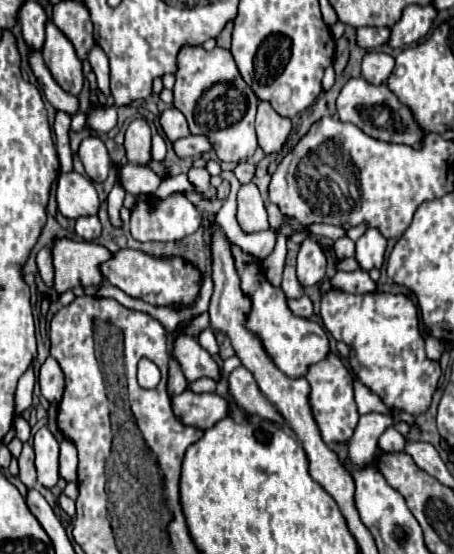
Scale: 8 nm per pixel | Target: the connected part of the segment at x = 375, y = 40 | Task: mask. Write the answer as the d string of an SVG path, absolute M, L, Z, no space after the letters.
M365 26L365 28L357 30L357 44L361 48L367 48L367 50L387 44L389 38L391 38L391 28L369 28L369 26Z

